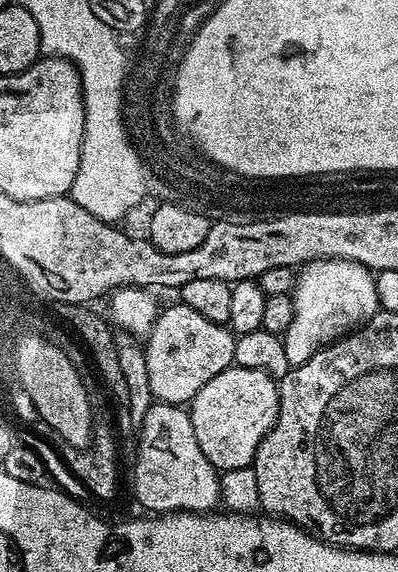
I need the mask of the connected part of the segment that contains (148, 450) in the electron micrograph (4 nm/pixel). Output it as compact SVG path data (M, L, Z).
M154 403L138 427L140 446L132 469L132 493L152 515L166 513L207 513L221 504L220 473L202 455L194 436L191 412L178 405Z

